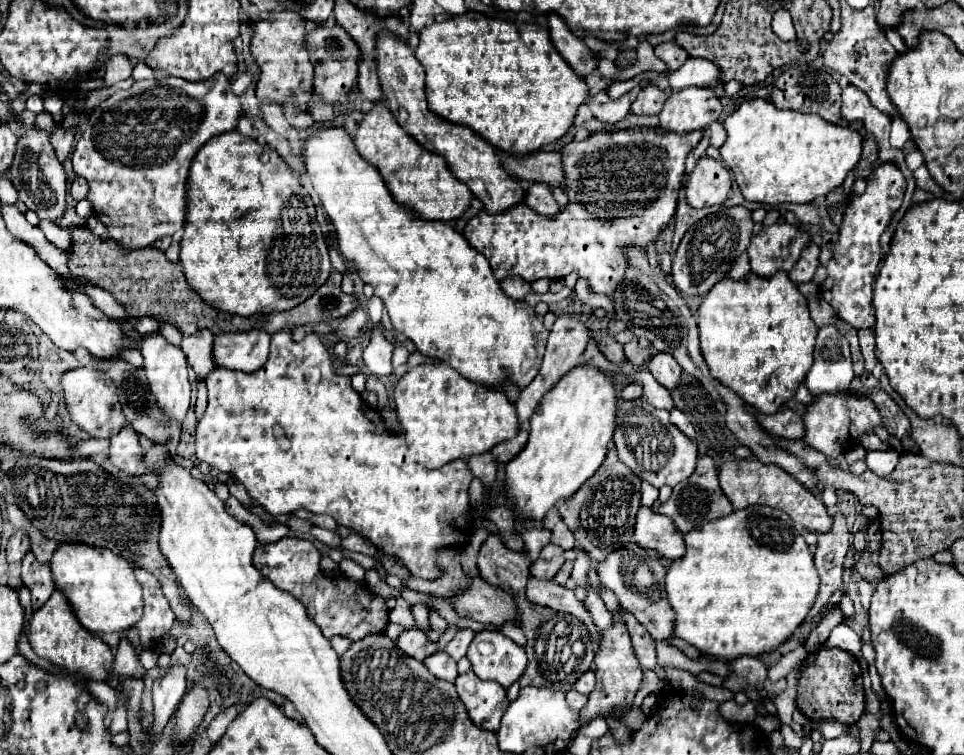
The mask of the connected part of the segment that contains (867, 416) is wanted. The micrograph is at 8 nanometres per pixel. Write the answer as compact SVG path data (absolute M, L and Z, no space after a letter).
M825 394L817 396L811 406L807 406L807 414L803 416L805 422L805 444L823 452L829 460L835 460L843 446L853 446L859 442L861 432L873 432L873 424L881 424L881 416L875 408L875 404L865 396L855 394Z

